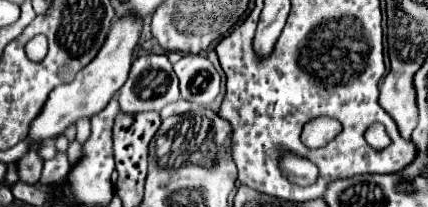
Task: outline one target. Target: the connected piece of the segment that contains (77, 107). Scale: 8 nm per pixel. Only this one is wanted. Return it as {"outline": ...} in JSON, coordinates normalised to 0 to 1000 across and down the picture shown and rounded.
{"outline":[[[269,92],[227,275],[208,314],[199,314],[166,401],[152,401],[114,449],[96,546],[86,556],[86,575],[77,575],[77,594],[68,614],[68,652],[63,652],[68,691],[72,691],[68,729],[40,778],[44,874],[68,884],[68,894],[82,894],[91,874],[96,816],[100,816],[100,768],[91,758],[91,720],[105,700],[110,671],[129,671],[133,652],[147,652],[161,604],[175,604],[194,565],[213,575],[217,556],[227,556],[231,536],[245,527],[245,507],[264,478],[264,459],[297,391],[301,324],[306,324],[306,266],[325,198],[325,169],[329,169],[329,92]]]}

